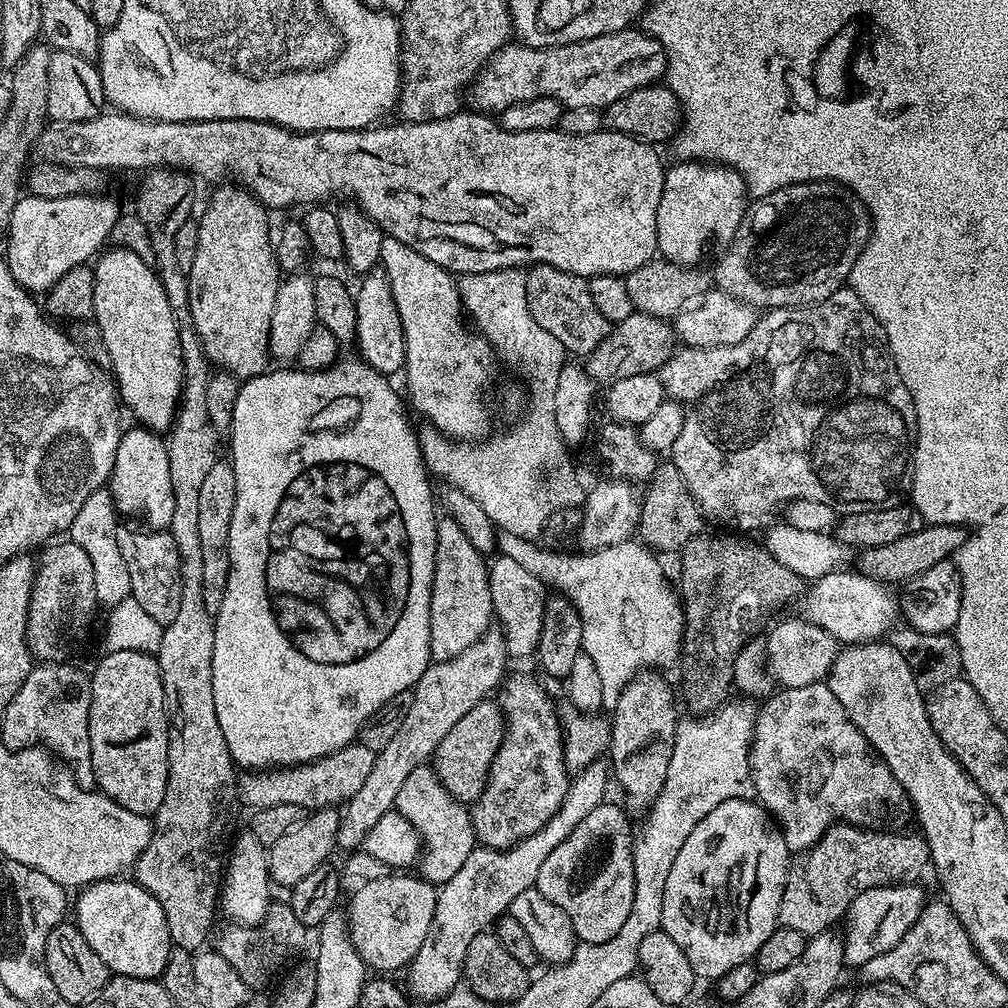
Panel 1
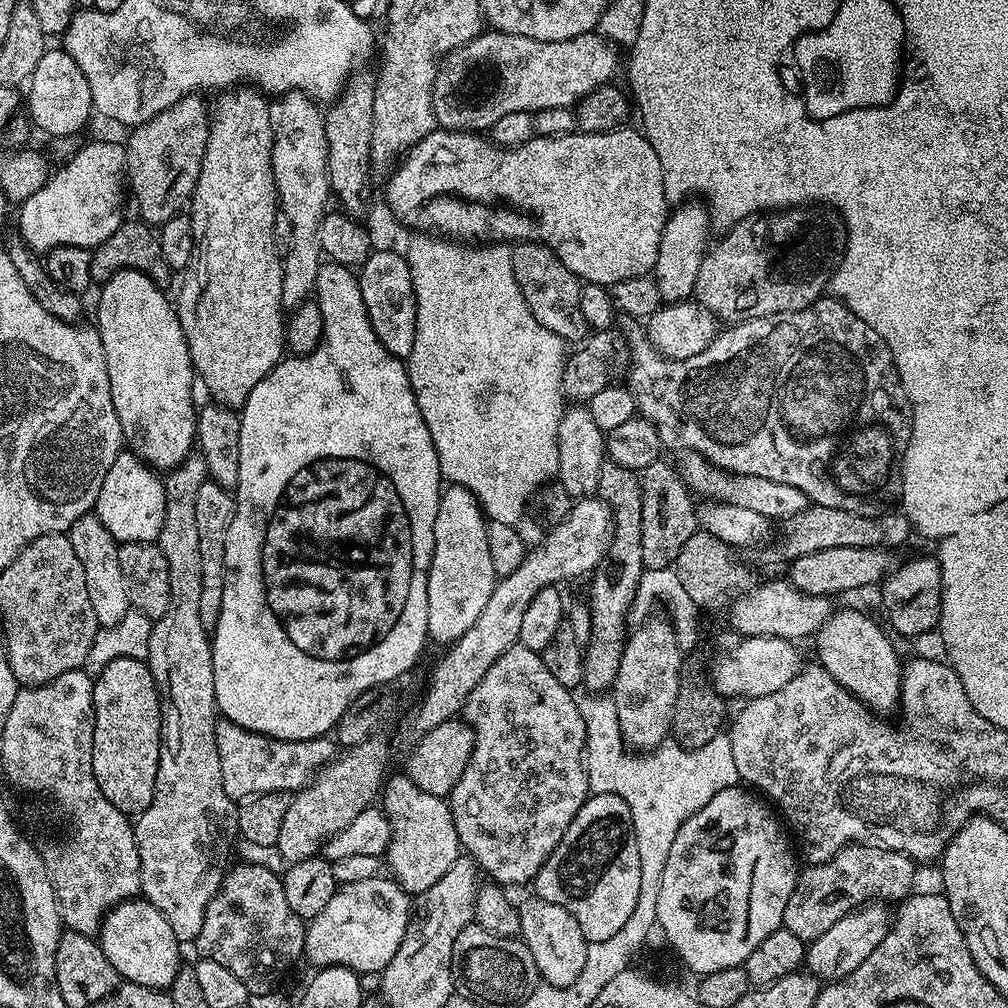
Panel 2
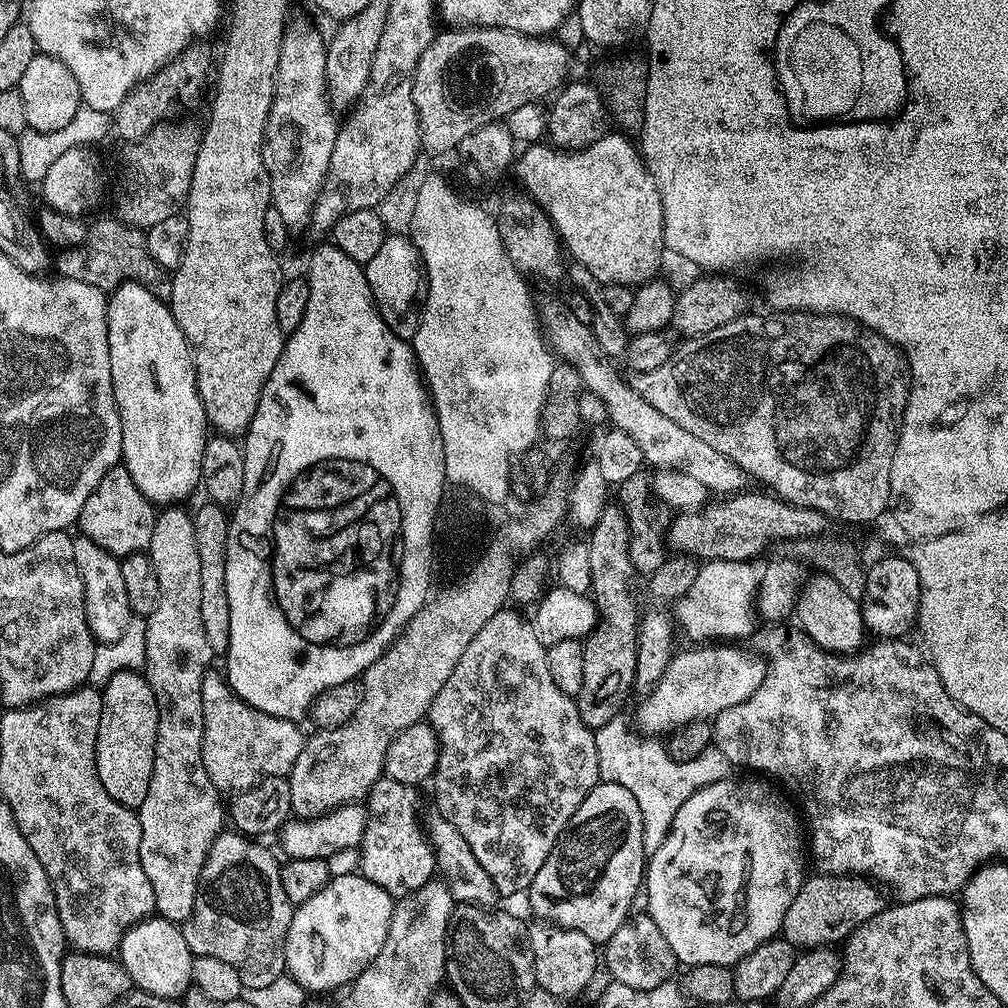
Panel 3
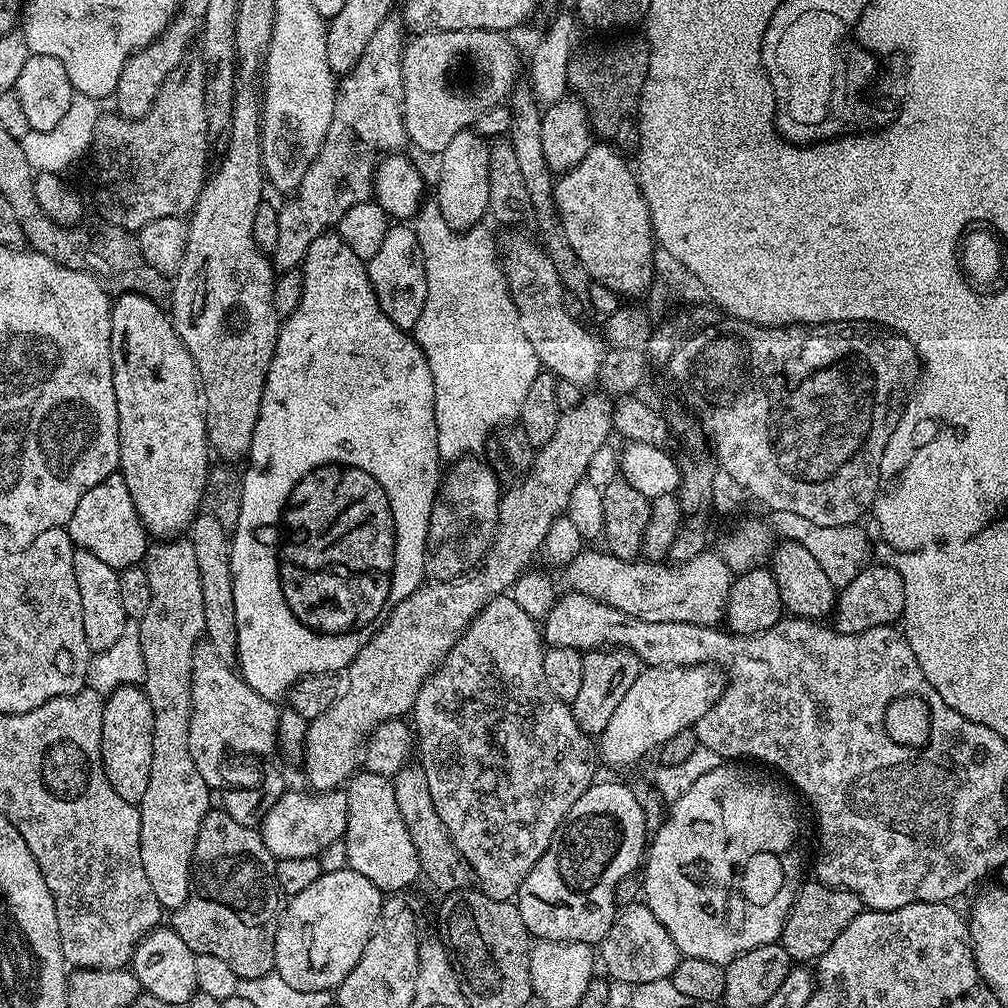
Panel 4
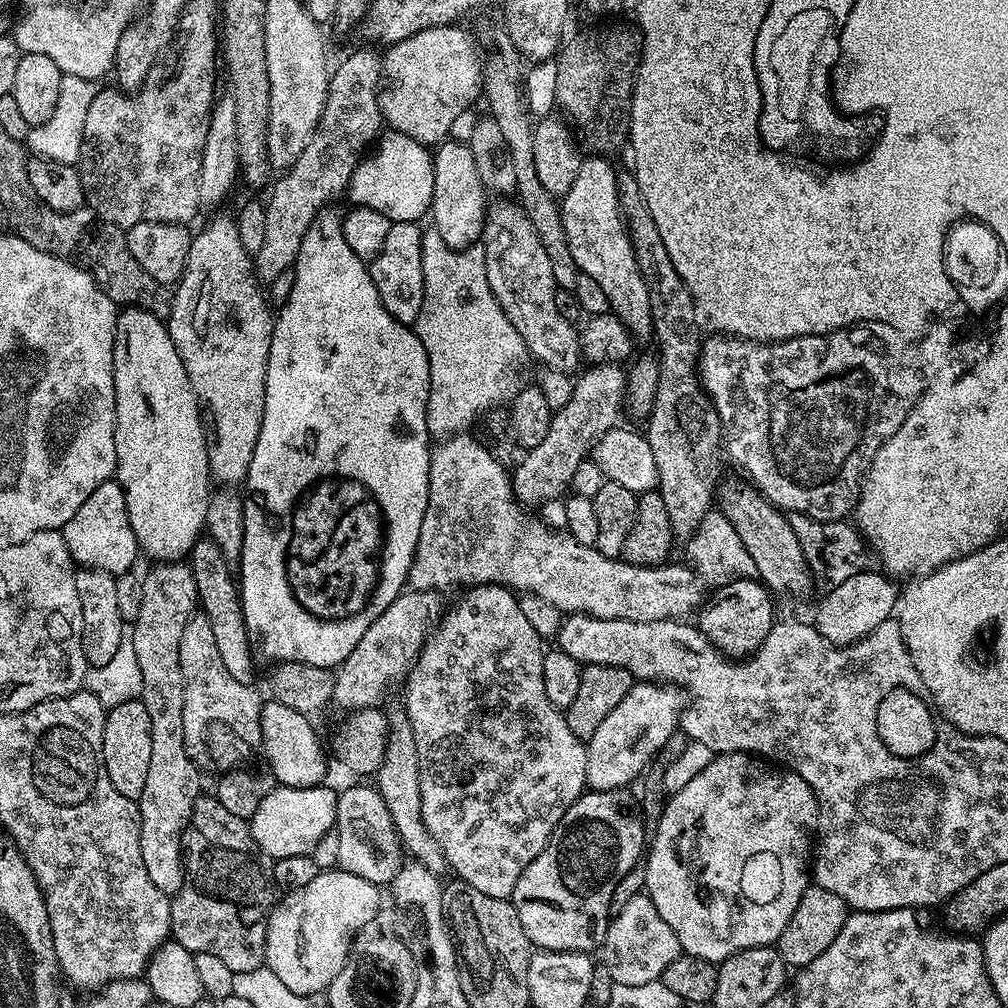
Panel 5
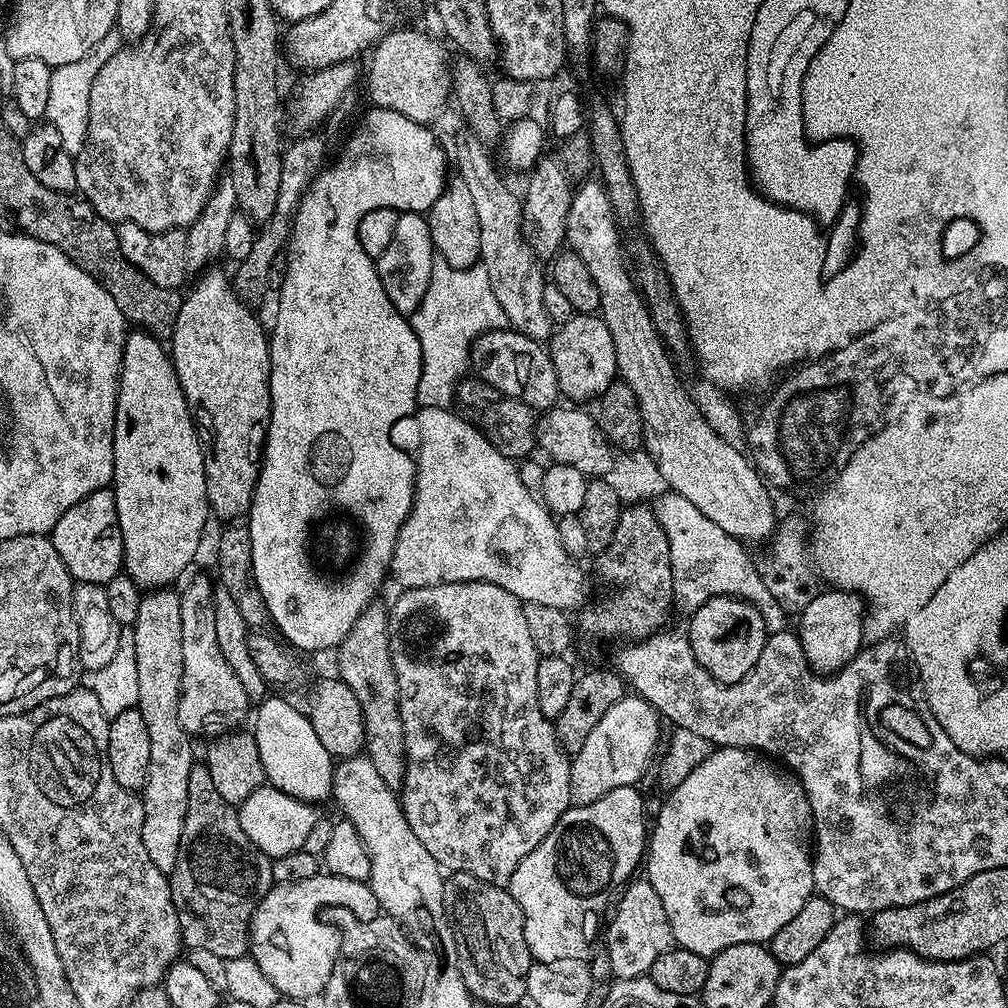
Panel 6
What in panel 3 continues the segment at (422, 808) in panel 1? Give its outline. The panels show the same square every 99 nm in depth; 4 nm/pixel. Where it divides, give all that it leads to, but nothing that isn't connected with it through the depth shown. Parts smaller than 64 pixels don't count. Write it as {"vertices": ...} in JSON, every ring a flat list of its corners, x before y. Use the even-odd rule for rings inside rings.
{"vertices":[[386,774,368,792,368,822,360,843,360,872,374,886,382,886,394,898,409,896,433,879,437,871,436,854,429,837,416,817,416,792,411,784,403,784]]}

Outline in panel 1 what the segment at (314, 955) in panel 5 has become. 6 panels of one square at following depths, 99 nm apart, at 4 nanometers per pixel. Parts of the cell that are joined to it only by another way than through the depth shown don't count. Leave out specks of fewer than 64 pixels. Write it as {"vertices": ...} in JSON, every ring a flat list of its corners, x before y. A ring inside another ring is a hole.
{"vertices":[[389,874,359,885,346,907,348,937,354,942,365,965,376,974,396,974,422,950,434,918,437,889,419,875]]}

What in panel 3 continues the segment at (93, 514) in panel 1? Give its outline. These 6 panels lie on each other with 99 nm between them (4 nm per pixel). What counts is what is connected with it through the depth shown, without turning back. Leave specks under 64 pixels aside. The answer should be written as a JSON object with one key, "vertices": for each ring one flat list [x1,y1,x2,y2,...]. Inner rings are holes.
{"vertices":[[83,534,72,536,74,546,74,566,78,566,78,574,82,574,82,590,86,606,86,622,92,631,92,637,101,644,115,642,130,622,132,611,126,595,126,585,122,579,122,566,114,554,102,550,98,542,90,542]]}

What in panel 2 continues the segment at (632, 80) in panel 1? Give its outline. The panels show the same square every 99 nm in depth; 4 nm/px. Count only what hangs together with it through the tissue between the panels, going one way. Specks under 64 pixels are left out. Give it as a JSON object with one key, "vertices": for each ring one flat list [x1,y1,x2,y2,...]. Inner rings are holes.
{"vertices":[[495,30,481,31,480,35,474,37,470,42,466,42,461,48,456,48,448,53,440,61,440,69,432,83,432,109,436,115,437,125,441,129,449,132,474,132,477,134,487,133,498,122,498,118,506,118,506,114,518,114,519,112,531,112,533,114,546,110,547,108,572,108,580,103,582,98,586,98,596,88,602,88,613,83,616,76,616,67,621,67,622,56,620,60,619,51,611,43,605,40,599,34,587,32,578,38,566,38,562,42,542,42,534,38,522,38,518,34,506,34]]}

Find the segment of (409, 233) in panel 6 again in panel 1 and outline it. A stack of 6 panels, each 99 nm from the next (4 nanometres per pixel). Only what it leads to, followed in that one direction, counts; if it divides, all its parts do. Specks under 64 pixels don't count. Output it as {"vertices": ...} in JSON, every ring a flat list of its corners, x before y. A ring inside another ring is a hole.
{"vertices":[[377,266,359,277,360,289,355,289,356,334,354,344,360,347,359,355,371,368,389,378,395,377,404,367,406,342,402,334,402,318,398,318,398,306,394,306,394,290,390,290,390,278]]}

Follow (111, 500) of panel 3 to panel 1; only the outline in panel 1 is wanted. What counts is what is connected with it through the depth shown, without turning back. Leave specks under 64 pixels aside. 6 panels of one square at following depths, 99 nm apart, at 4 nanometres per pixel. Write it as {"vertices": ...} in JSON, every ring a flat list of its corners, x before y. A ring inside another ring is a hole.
{"vertices":[[132,426,129,432,127,429,121,435,107,487,112,493,112,501,121,517,137,516,138,519,145,520,148,523,145,525,152,530,171,529,174,518,174,490,170,486,170,458,167,443,157,433,150,432,143,426]]}

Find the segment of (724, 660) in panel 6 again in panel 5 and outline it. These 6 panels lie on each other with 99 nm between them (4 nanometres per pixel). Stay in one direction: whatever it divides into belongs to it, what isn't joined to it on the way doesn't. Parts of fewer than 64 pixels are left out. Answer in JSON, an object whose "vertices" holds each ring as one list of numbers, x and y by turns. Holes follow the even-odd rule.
{"vertices":[[759,579,730,580,719,585,720,588,712,596,712,601,701,607,698,627,701,637,717,652,729,658,747,658,757,652,770,634,774,623,772,616,772,600,769,589]]}

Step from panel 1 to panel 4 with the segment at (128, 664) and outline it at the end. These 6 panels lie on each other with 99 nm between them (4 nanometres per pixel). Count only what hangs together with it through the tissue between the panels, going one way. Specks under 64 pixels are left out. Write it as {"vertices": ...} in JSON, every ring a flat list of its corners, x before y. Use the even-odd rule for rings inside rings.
{"vertices":[[127,684,108,695,102,710,100,753,104,773,118,798,126,798,126,802,139,805,142,794,146,794,153,742,154,710,150,710,150,698,146,698,143,687]]}

